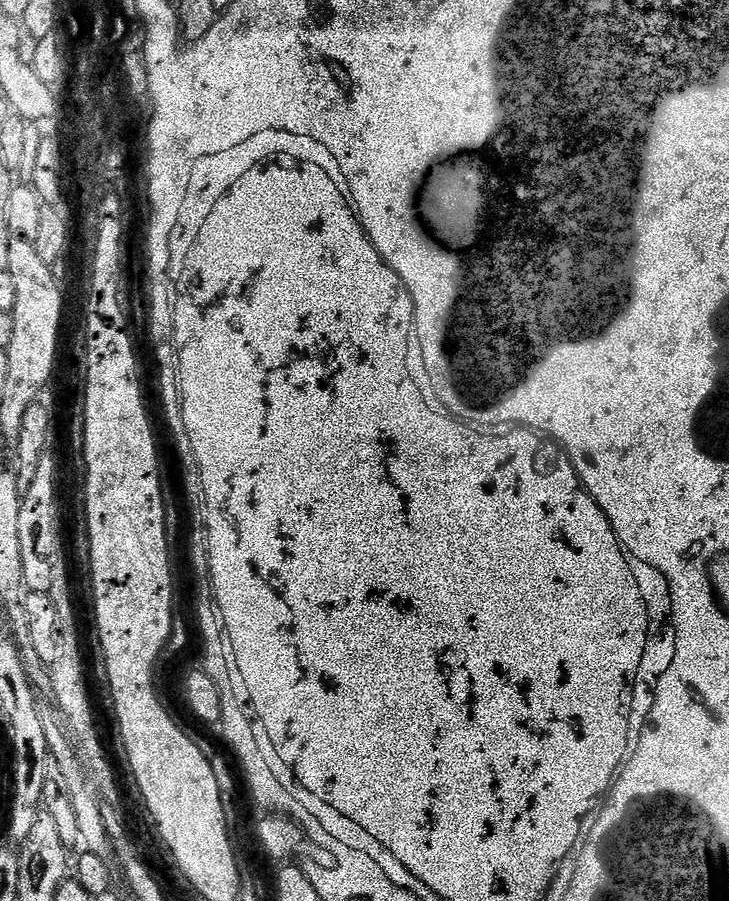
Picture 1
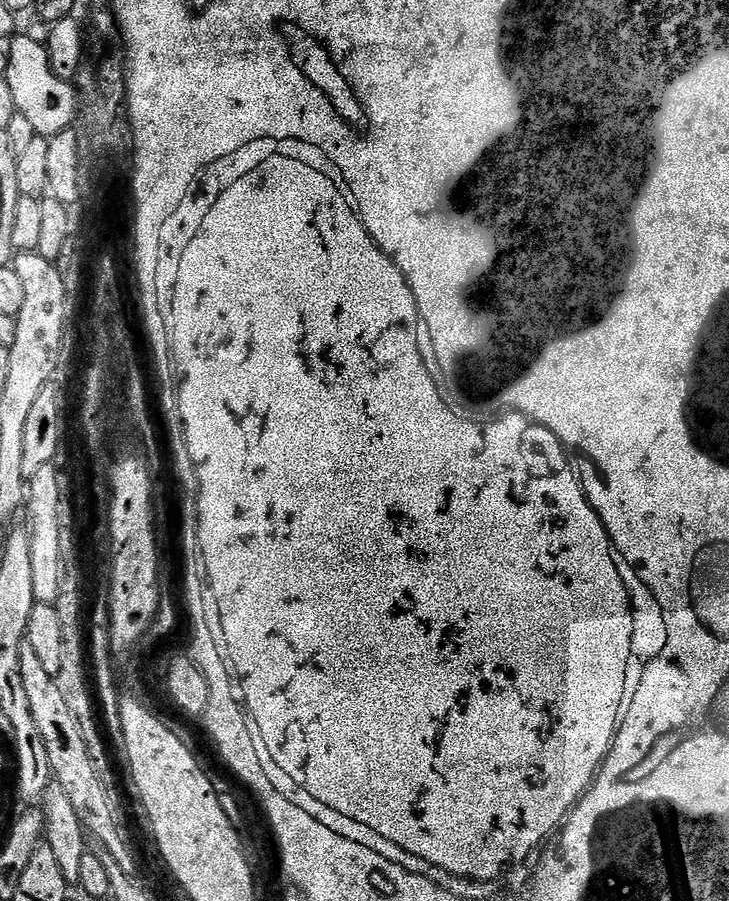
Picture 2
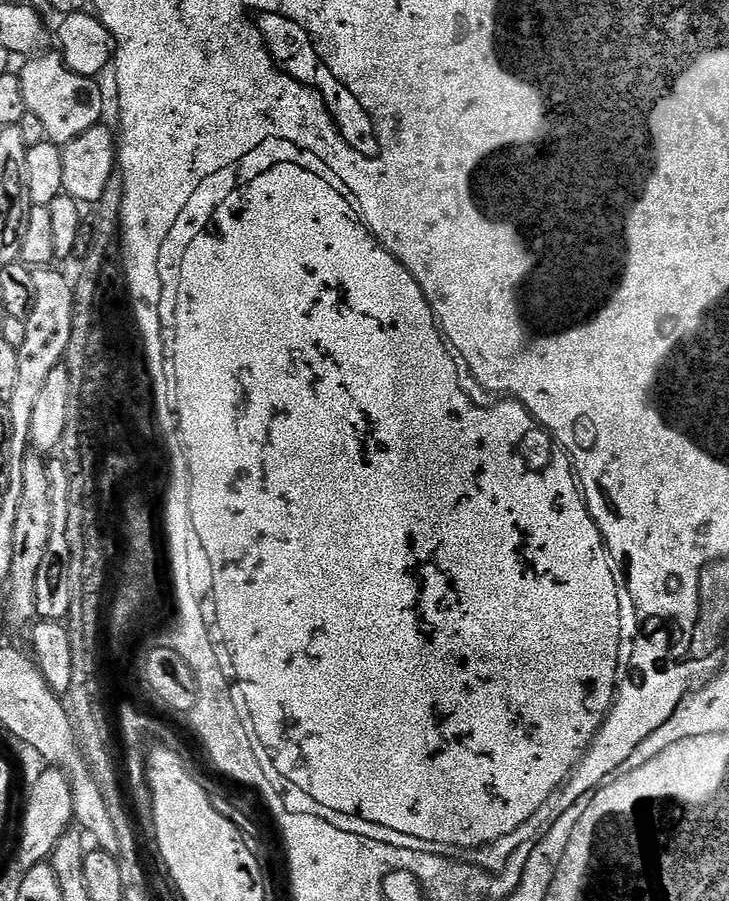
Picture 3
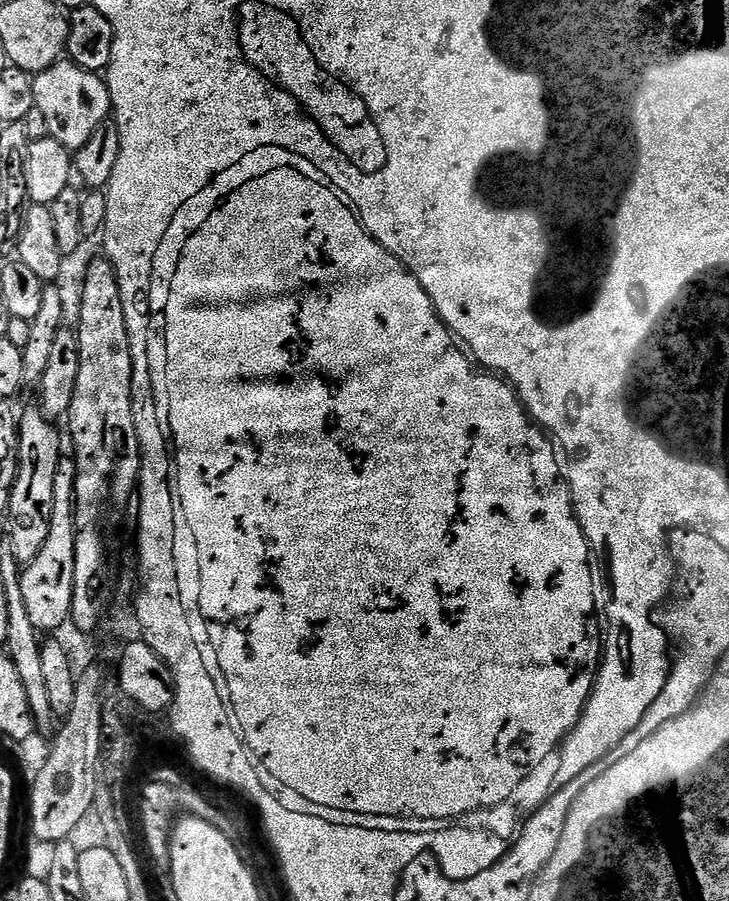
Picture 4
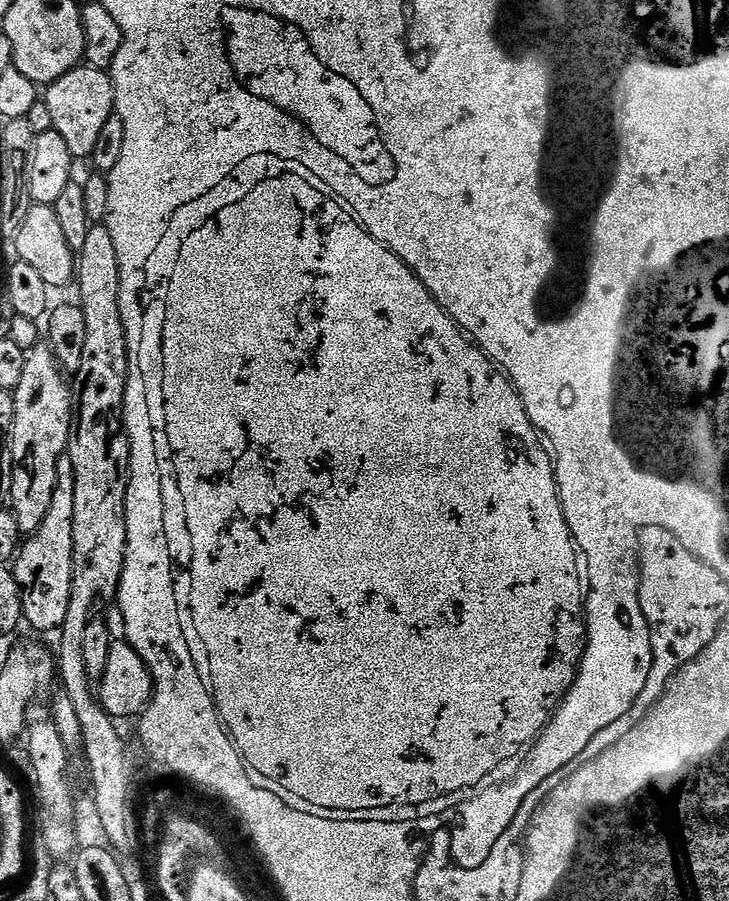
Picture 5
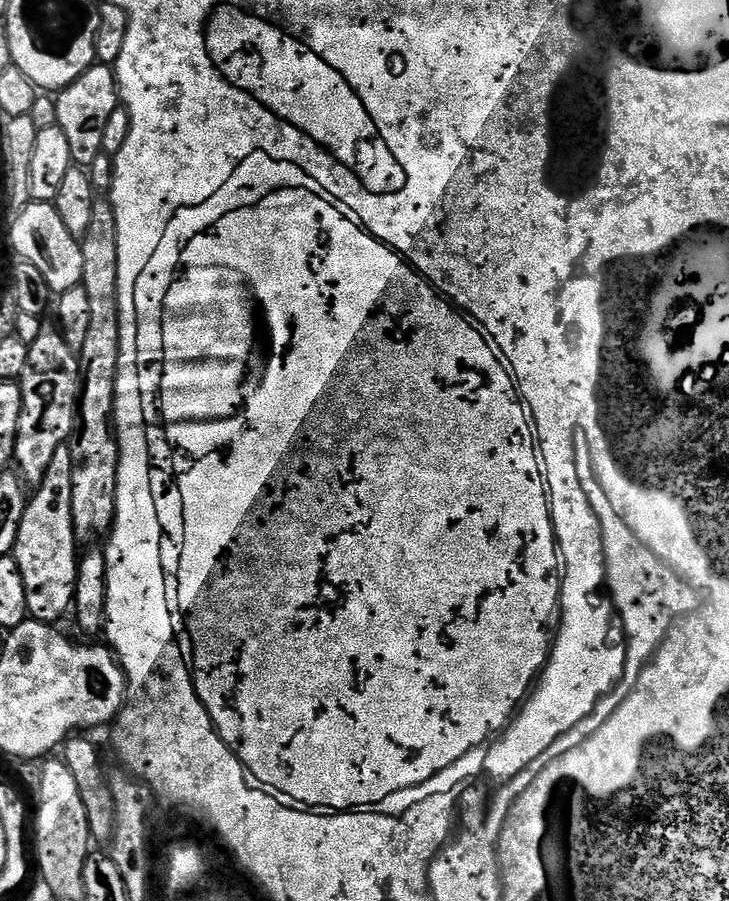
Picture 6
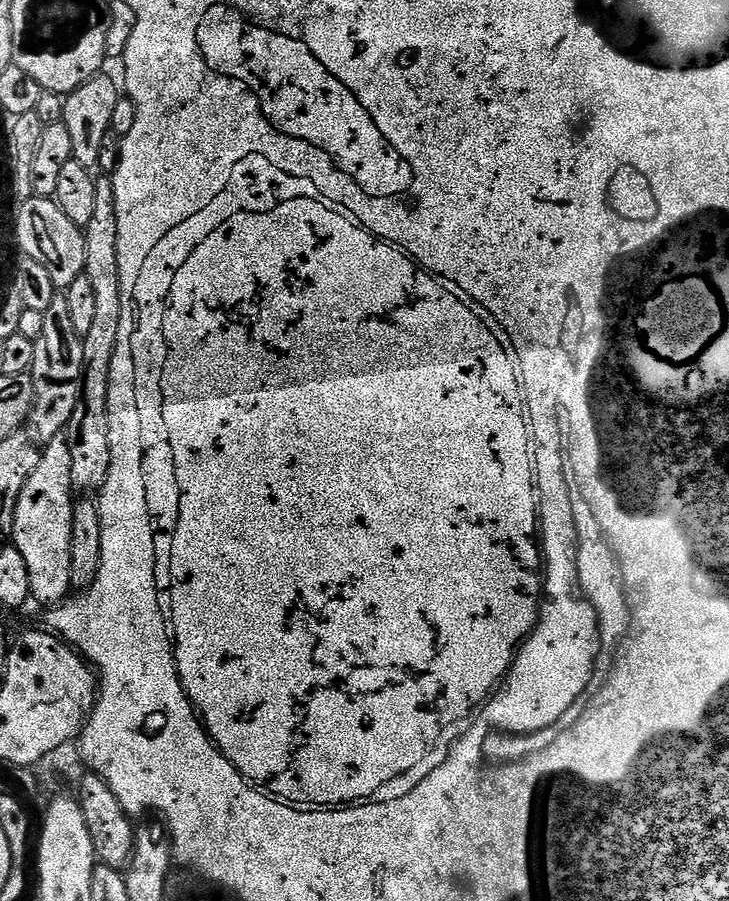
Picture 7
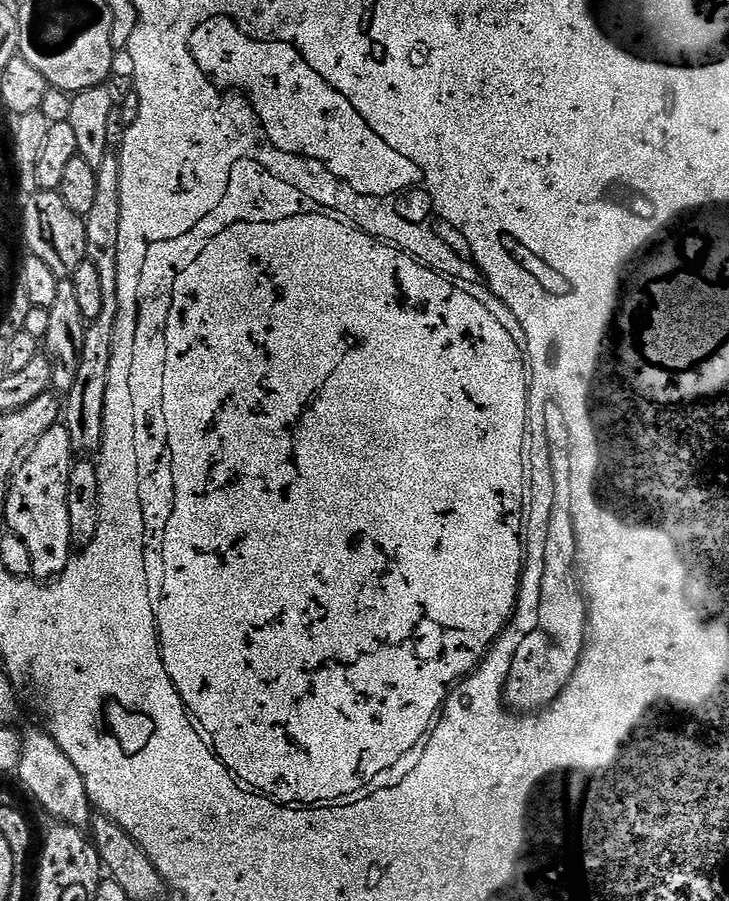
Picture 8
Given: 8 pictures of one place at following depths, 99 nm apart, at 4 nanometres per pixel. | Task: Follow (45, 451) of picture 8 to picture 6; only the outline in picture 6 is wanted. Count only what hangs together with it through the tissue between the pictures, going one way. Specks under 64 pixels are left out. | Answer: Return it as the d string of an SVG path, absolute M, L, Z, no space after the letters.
M67 444L58 446L50 461L46 478L37 485L37 492L27 501L22 522L18 526L14 555L18 570L22 570L22 582L26 582L26 606L31 619L40 620L46 626L55 625L64 615L69 615L76 598L76 565L78 541L72 521L72 495L74 494L74 470Z

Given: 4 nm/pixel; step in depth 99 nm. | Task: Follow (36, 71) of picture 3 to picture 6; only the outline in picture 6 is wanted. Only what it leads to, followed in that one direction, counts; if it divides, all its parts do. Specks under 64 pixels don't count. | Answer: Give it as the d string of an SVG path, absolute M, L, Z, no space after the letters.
M97 62L70 86L61 88L55 101L58 110L56 127L60 128L70 141L73 165L91 165L100 152L104 151L103 139L110 116L122 104L120 89L116 87L115 71L109 65Z

